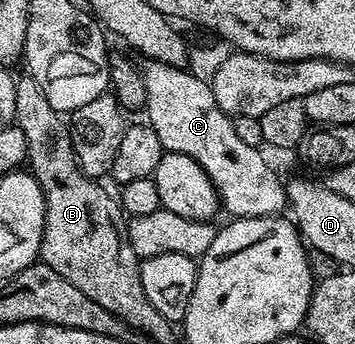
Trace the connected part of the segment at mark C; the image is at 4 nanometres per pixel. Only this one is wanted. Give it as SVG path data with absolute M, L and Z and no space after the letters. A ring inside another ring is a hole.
M147 60L142 70L147 91L145 116L157 138L161 138L163 151L185 154L209 174L224 213L232 212L235 218L280 215L287 208L284 181L279 181L260 149L237 138L234 119L217 106L210 83L194 76L191 70L170 68L157 60Z

